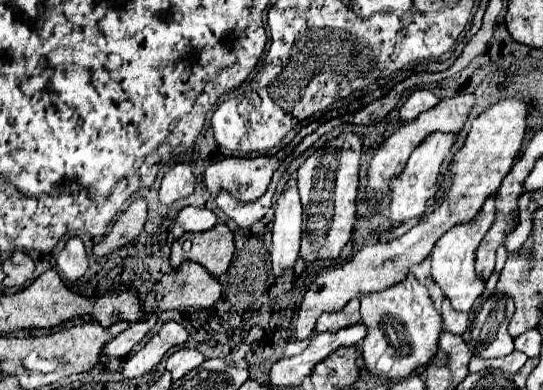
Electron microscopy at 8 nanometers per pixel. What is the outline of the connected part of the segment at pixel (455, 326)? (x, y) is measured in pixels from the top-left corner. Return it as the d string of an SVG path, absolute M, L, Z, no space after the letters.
M445 297L443 299L443 305L441 305L441 317L443 317L443 329L445 331L451 331L455 335L463 335L465 329L467 329L467 315L465 313L457 313L449 299Z

